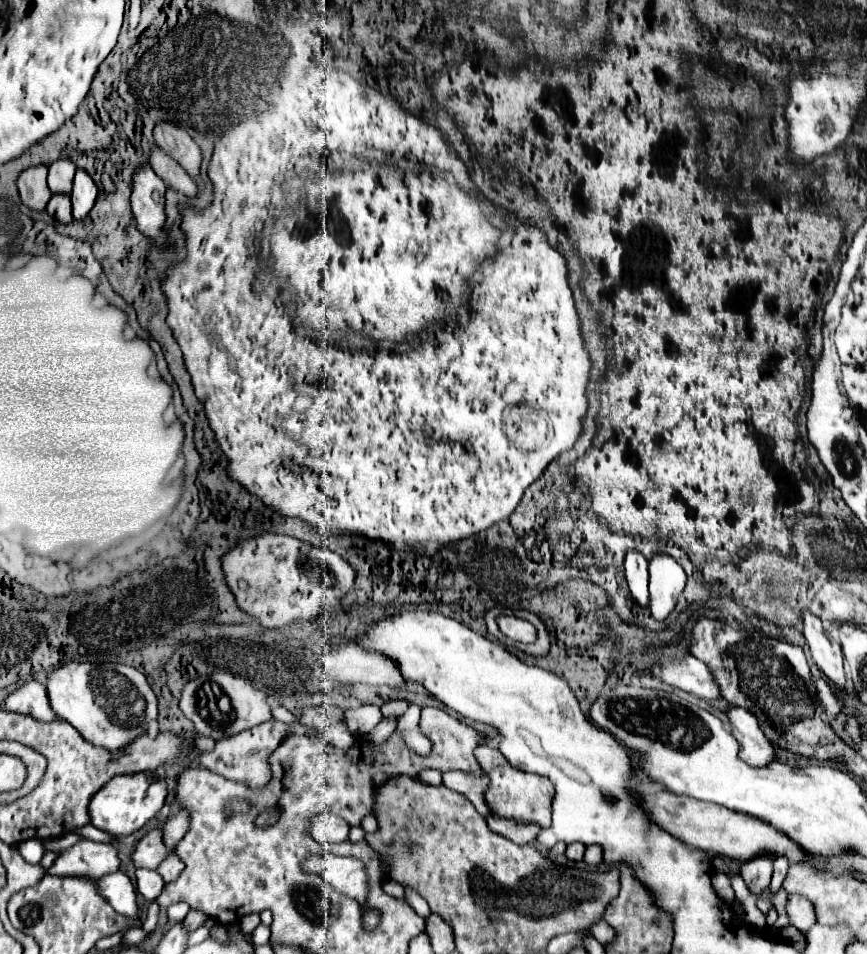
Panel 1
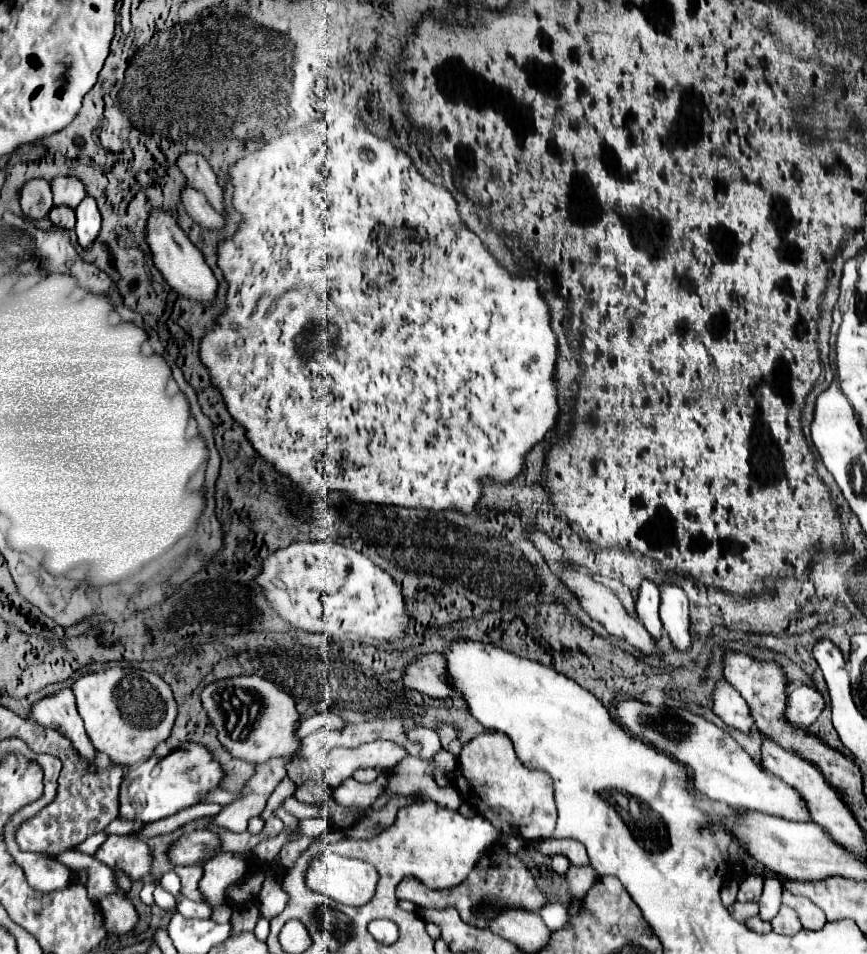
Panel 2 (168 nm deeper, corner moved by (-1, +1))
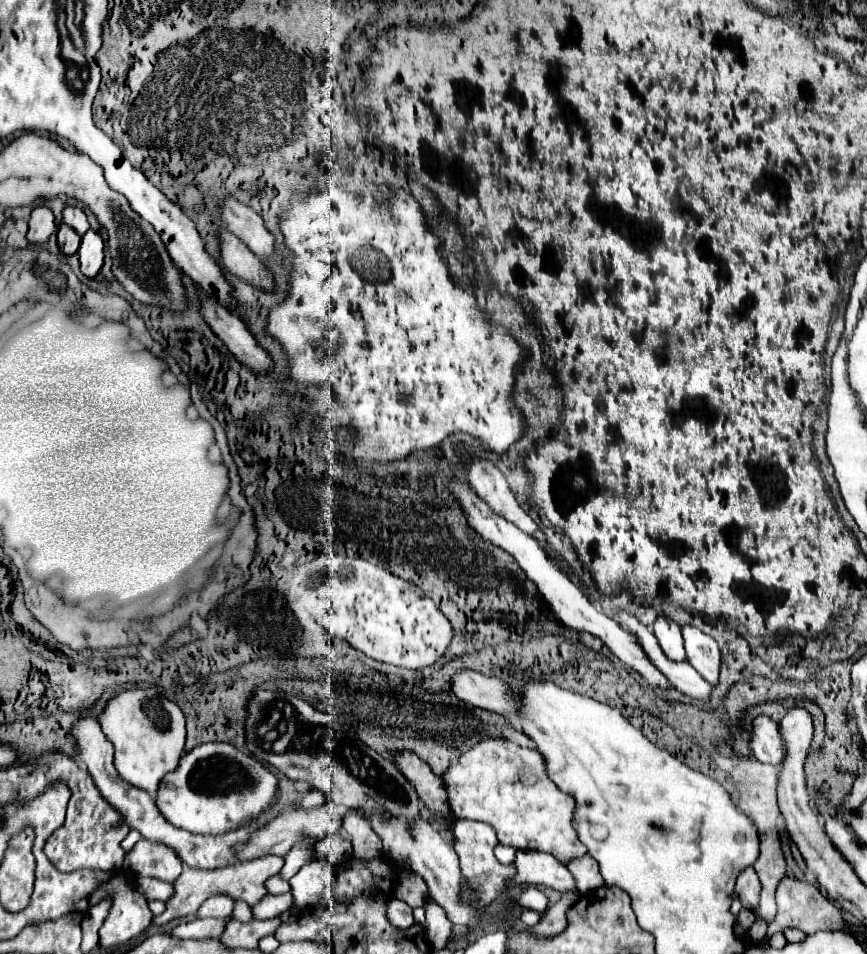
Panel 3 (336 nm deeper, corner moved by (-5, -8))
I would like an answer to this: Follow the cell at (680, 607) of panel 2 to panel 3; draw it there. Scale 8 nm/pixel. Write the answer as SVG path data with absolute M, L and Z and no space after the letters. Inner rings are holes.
M683 625L681 635L683 635L683 643L685 643L687 661L697 669L697 673L705 681L715 685L719 679L719 665L721 665L721 661L719 661L721 651L719 651L715 639L711 639L709 635L705 635L703 631L699 631L693 625Z

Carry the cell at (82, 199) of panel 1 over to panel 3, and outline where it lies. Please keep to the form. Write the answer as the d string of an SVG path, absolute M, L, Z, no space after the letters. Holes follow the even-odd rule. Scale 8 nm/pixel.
M89 229L81 237L81 247L79 247L79 259L81 259L81 273L87 277L95 277L103 265L103 249L105 241L99 235L97 229Z

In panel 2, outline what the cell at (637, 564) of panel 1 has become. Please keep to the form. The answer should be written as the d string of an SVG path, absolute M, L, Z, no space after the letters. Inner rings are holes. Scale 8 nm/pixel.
M643 580L635 608L637 608L639 620L645 624L647 632L655 640L659 640L663 636L663 626L661 626L661 618L659 618L659 588L651 580Z

